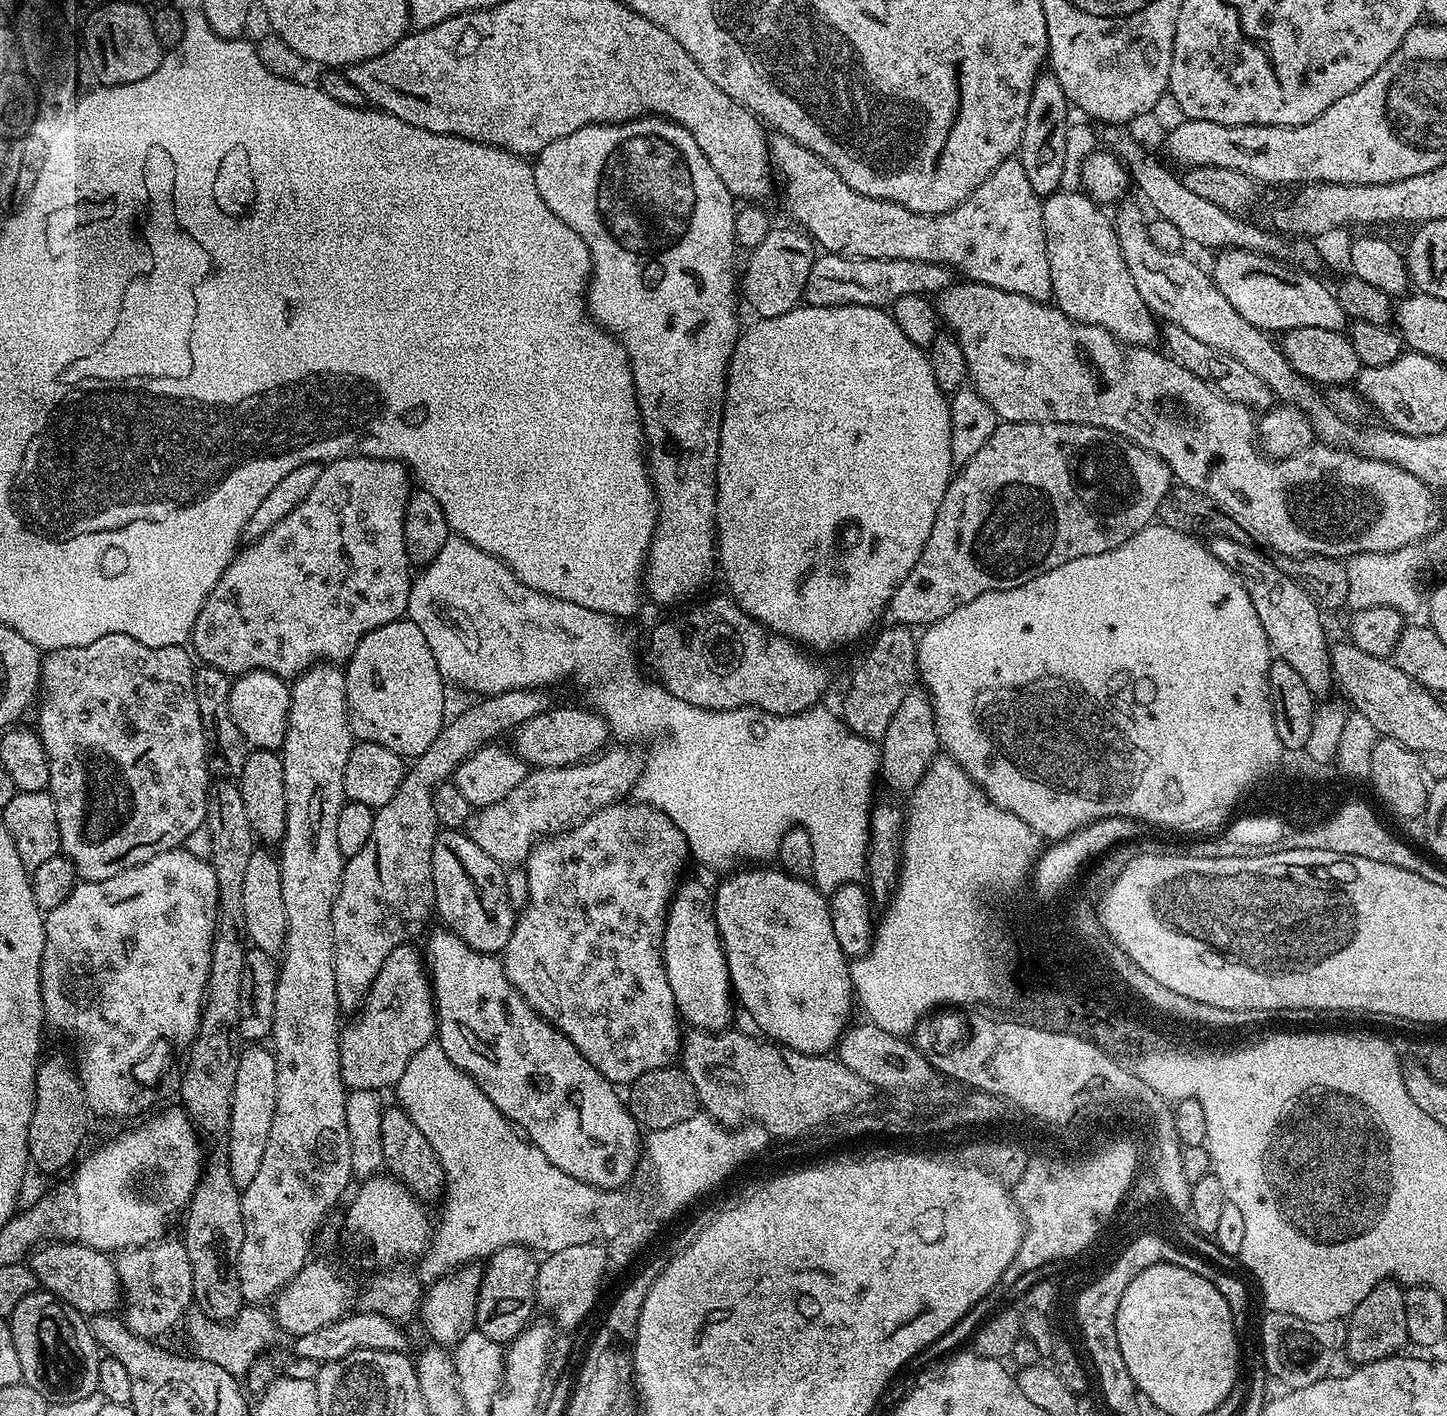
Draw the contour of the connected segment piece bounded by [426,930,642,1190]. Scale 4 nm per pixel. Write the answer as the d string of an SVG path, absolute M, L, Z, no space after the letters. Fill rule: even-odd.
M439 930L428 940L428 952L426 948L426 964L430 969L430 979L432 981L432 995L436 1001L436 1036L441 1050L446 1054L446 1058L450 1058L450 1062L454 1062L454 1066L458 1066L470 1078L474 1078L474 1082L478 1082L478 1086L486 1094L486 1098L490 1098L490 1102L494 1102L494 1106L498 1106L501 1114L508 1117L513 1125L527 1139L532 1141L532 1145L538 1150L542 1150L542 1154L546 1154L546 1158L550 1158L550 1162L554 1162L554 1166L558 1166L558 1170L562 1170L566 1174L570 1174L576 1180L581 1180L587 1184L592 1184L596 1188L605 1190L623 1189L623 1184L632 1176L632 1171L637 1171L638 1165L642 1160L642 1129L637 1124L636 1119L628 1113L628 1105L622 1099L617 1089L610 1083L603 1074L598 1070L594 1070L594 1066L590 1066L590 1062L586 1062L586 1058L578 1050L578 1046L574 1046L574 1042L570 1042L570 1038L566 1038L566 1034L559 1032L548 1020L543 1020L541 1016L526 1002L526 998L522 998L522 994L510 982L510 978L506 978L506 970L503 963L495 955L486 952L475 952L473 948L468 946L466 942L462 942L462 938L458 938L447 930Z

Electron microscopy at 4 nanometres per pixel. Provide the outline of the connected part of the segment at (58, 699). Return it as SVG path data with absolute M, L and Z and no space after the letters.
M106 634L106 635L105 635L105 636L103 636L103 637L102 637L102 638L98 638L98 639L97 639L97 640L95 640L95 641L94 641L94 642L90 642L90 643L89 643L89 644L87 644L87 645L86 645L86 646L78 646L78 647L77 647L77 648L53 648L53 649L51 649L51 651L49 651L49 652L48 652L48 653L47 653L47 655L45 655L45 656L44 656L44 657L43 657L43 660L42 660L42 696L43 696L43 692L44 692L44 701L42 701L42 702L41 702L41 704L40 704L40 717L38 717L38 718L37 718L37 720L36 720L36 724L35 724L35 723L34 723L34 728L35 728L35 731L37 731L37 732L39 732L39 734L40 734L40 741L41 741L41 742L42 742L42 746L43 746L43 747L44 747L44 749L45 749L45 750L46 750L46 758L47 758L47 759L48 759L48 765L49 765L49 766L50 766L50 778L49 778L49 779L48 779L48 787L47 787L47 789L46 789L46 790L47 790L47 792L48 792L48 793L50 793L50 795L52 795L52 797L53 797L53 798L54 798L54 814L55 814L55 815L56 815L56 821L57 821L57 822L58 822L58 838L59 838L59 839L60 839L60 852L61 852L61 853L62 853L62 854L63 854L63 855L64 855L64 856L65 856L65 857L66 857L66 859L68 859L68 861L70 861L70 862L71 862L71 863L72 863L72 865L73 865L73 866L74 866L74 870L75 870L75 871L76 871L76 875L77 875L77 877L79 877L79 879L80 879L80 880L81 880L81 881L84 881L84 882L102 882L102 881L103 881L103 880L105 880L105 879L106 879L106 878L114 878L114 874L122 874L122 870L130 870L130 869L131 869L131 868L133 868L133 867L134 867L134 866L138 866L138 865L139 865L139 864L141 864L141 863L142 863L142 862L146 862L146 861L147 861L147 860L149 860L149 859L150 859L150 858L154 858L154 857L155 857L155 856L157 856L157 855L158 855L158 854L162 854L162 853L163 853L163 852L173 852L173 851L174 851L174 850L175 850L175 849L176 849L176 848L178 848L178 847L181 847L181 845L183 845L183 842L184 842L184 840L185 840L185 839L186 839L186 838L190 838L190 834L194 834L194 830L198 830L198 829L199 829L199 828L203 828L203 827L205 827L205 824L206 824L206 821L207 821L207 819L208 819L208 789L209 789L209 787L210 787L210 779L209 779L209 780L208 780L208 776L209 776L209 777L210 777L210 761L209 761L209 758L208 758L208 747L207 747L207 746L206 746L206 736L205 736L205 734L204 734L204 727L203 727L203 726L202 726L202 718L201 718L201 717L200 717L200 715L199 715L199 714L198 714L198 698L194 698L194 678L195 678L195 677L196 677L196 669L197 669L197 665L196 665L196 664L195 664L195 663L193 663L193 664L192 664L192 660L193 660L193 661L194 661L194 656L193 656L193 653L192 653L192 652L191 652L191 651L189 651L189 649L188 649L188 648L187 648L187 647L184 647L184 646L181 646L181 645L179 645L179 644L175 644L175 645L174 645L174 646L162 646L162 647L161 647L161 648L151 648L151 647L150 647L150 646L142 646L142 642L138 642L138 641L137 641L137 640L135 640L135 639L134 639L134 638L130 638L130 637L129 637L129 636L127 636L127 635L126 635L126 634Z

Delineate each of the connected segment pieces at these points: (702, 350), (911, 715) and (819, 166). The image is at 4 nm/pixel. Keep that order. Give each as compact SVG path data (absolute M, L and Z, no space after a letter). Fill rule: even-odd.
M641 116L634 120L625 120L618 124L591 124L582 130L574 130L574 134L566 134L566 138L558 138L558 142L550 142L550 146L546 146L534 157L532 164L532 173L534 174L534 186L538 186L538 194L542 198L542 202L546 202L546 206L550 206L550 210L554 210L554 214L558 214L558 218L562 218L562 222L566 222L566 226L570 226L570 230L574 230L574 234L578 234L578 238L582 238L582 242L586 242L586 246L592 252L592 263L590 265L590 275L587 277L586 287L586 307L588 315L600 325L604 331L616 338L616 341L626 350L629 360L632 361L632 378L636 387L636 404L640 407L640 423L644 425L644 443L646 445L646 463L648 465L648 475L652 481L652 488L656 492L656 507L658 515L656 518L656 533L652 536L652 545L648 548L646 557L646 565L648 564L648 572L643 577L642 584L648 592L660 604L680 604L683 600L691 601L693 598L699 597L700 591L704 588L704 583L712 576L712 571L715 573L718 568L717 546L716 546L716 467L718 466L718 446L720 445L720 423L722 422L722 414L724 413L724 398L728 387L728 361L732 359L732 352L736 348L736 338L740 335L742 329L736 318L736 308L738 301L738 272L732 269L732 259L738 253L738 245L735 240L734 222L738 218L736 212L737 201L730 194L730 190L726 190L726 182L722 182L722 178L718 178L718 174L714 170L714 166L710 166L710 162L706 162L706 154L702 154L702 150L698 150L698 142L694 142L694 138L680 124L675 124L674 121L662 116Z
M913 690L906 694L906 698L902 698L902 703L898 705L898 710L894 710L894 718L890 718L890 726L886 726L886 734L879 741L878 747L883 783L885 780L896 792L911 793L924 777L925 770L936 759L940 748L934 710L927 691Z
M779 134L773 135L768 141L768 154L774 165L775 171L778 173L779 179L780 176L784 179L784 204L788 207L789 214L801 224L797 225L799 225L807 235L811 236L813 241L815 241L825 253L833 256L898 258L899 260L921 260L922 262L946 264L953 270L959 270L959 268L961 268L961 270L968 275L965 277L967 277L969 281L985 284L986 286L994 286L998 290L1010 290L1014 294L1022 294L1031 300L1042 300L1045 302L1052 300L1050 258L1046 254L1046 234L1044 233L1044 206L1041 197L1034 194L1034 186L1030 186L1030 178L1026 178L1026 170L1022 170L1019 159L1009 158L1002 161L1002 163L990 174L990 178L986 178L986 182L982 182L982 186L978 186L978 190L974 190L974 194L970 194L970 198L966 198L954 210L943 212L937 216L923 216L917 212L906 210L902 206L898 206L889 200L866 198L866 194L858 194L858 190L850 190L850 186L846 186L846 182L842 182L842 178L838 178L836 171L826 162L822 162L822 158L818 158L818 154L806 150L806 146L798 146L798 142L794 142L788 136L781 136Z

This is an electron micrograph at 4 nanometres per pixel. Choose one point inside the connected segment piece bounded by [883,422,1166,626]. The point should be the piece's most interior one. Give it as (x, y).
(1037, 495)

